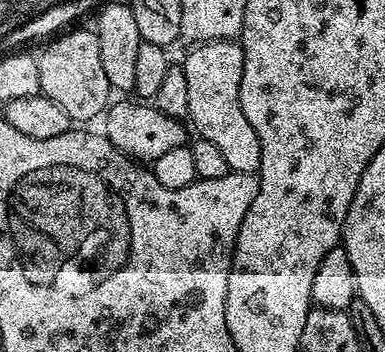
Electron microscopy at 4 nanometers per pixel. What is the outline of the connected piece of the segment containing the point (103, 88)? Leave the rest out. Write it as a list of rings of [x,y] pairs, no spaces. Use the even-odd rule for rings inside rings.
[[[76,29],[62,32],[56,39],[50,40],[50,45],[36,60],[41,93],[59,103],[59,107],[67,111],[70,122],[85,123],[81,121],[93,121],[97,116],[98,120],[106,112],[111,101],[111,90],[107,74],[103,71],[103,62],[99,59],[99,39],[96,32]]]

